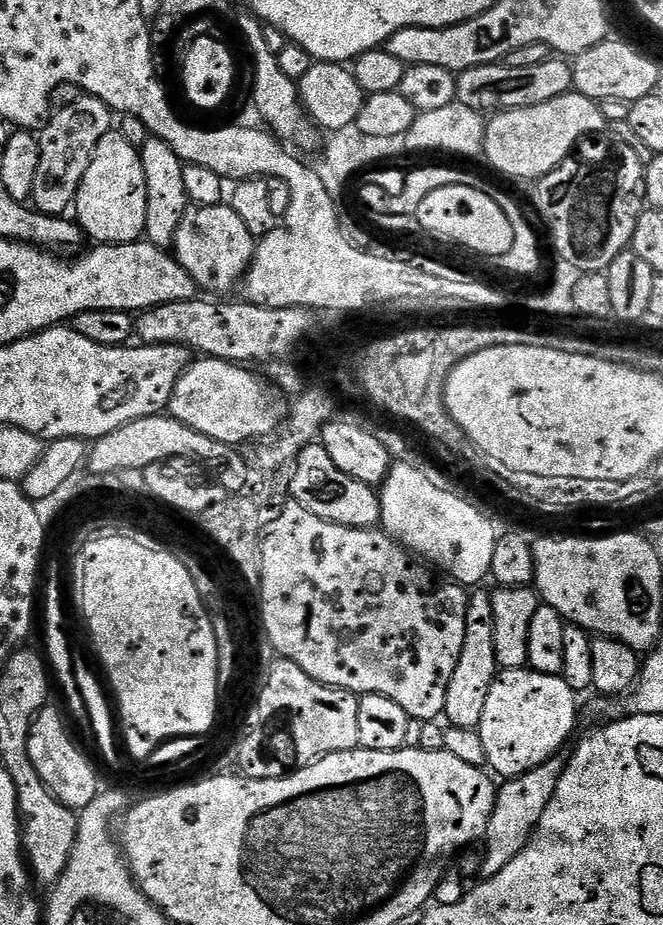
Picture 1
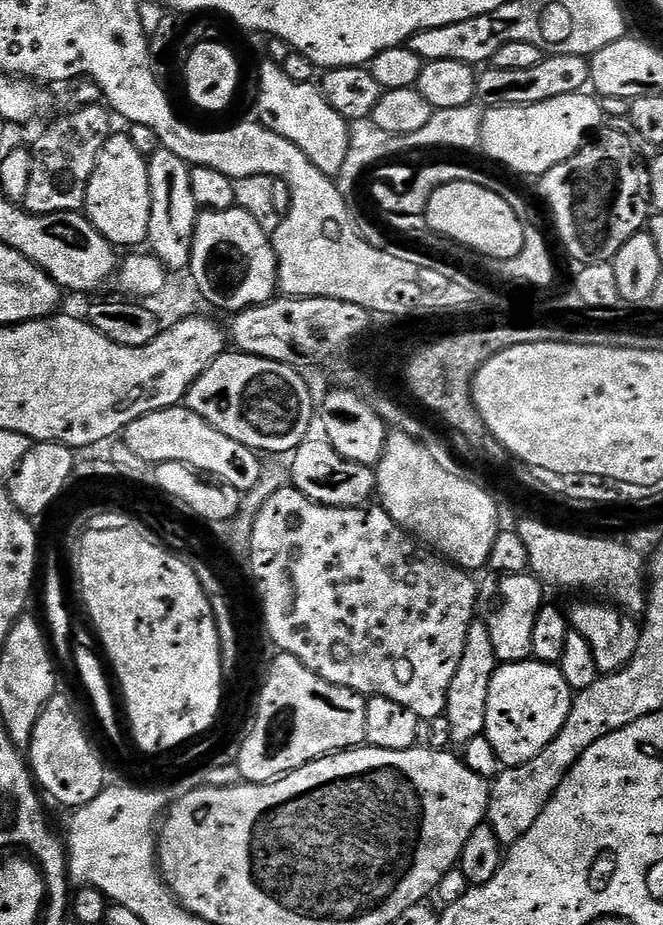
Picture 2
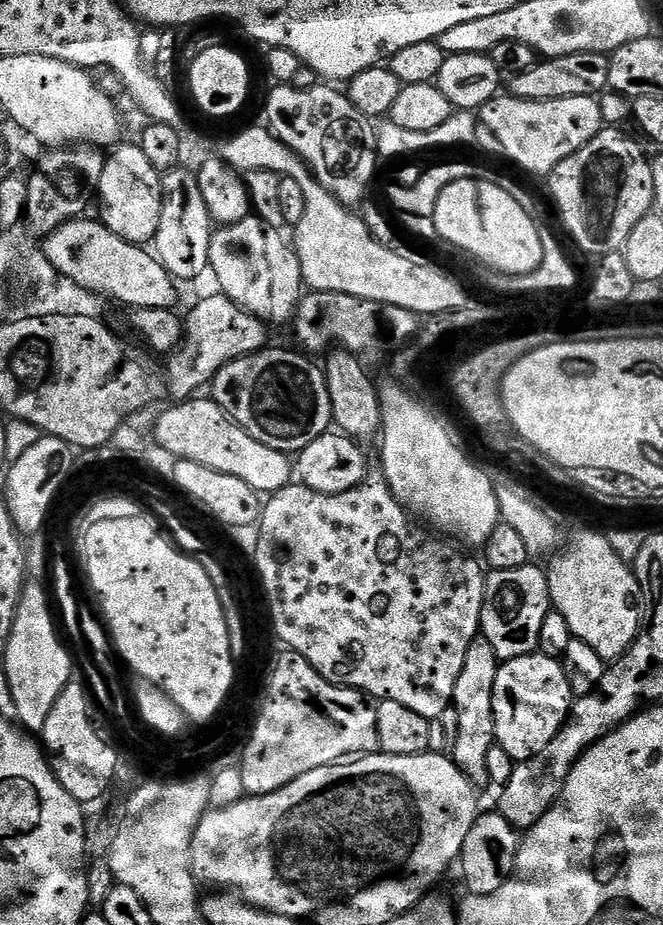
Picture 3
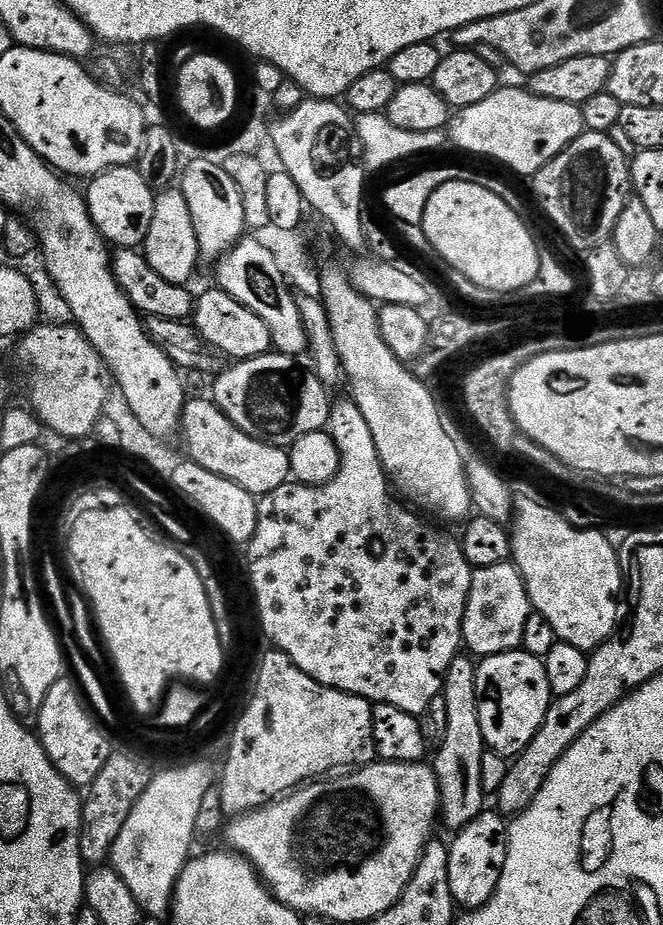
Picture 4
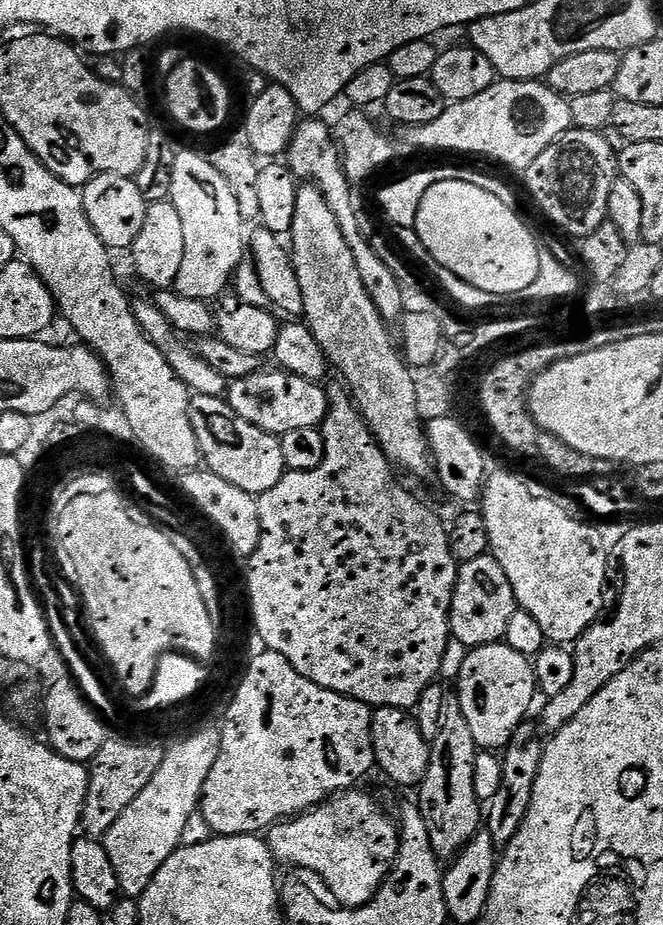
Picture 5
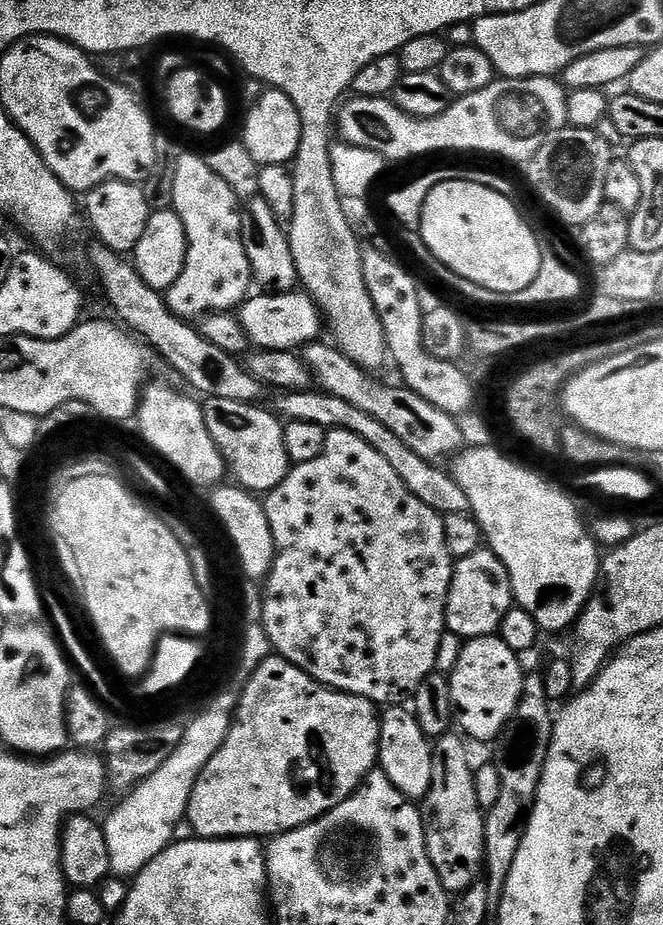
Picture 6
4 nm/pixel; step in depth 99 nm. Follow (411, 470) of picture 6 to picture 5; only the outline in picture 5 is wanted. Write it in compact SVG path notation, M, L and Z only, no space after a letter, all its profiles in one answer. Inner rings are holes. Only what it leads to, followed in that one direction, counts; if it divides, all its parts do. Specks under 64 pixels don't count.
M261 370L254 374L233 380L228 387L226 399L228 405L239 416L246 418L246 422L254 422L262 430L266 430L272 436L285 436L294 430L306 430L307 428L320 428L324 417L328 415L330 396L324 392L315 380L298 378L294 374L283 370L267 372Z

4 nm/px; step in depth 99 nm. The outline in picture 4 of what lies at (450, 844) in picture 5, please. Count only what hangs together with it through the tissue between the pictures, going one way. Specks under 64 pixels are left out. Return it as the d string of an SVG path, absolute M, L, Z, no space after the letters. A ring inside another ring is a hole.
M461 654L450 662L444 672L446 698L446 738L435 749L434 771L440 787L440 816L442 824L461 830L485 811L486 793L482 790L482 758L486 751L482 726L478 722L478 690L476 689L477 661Z

